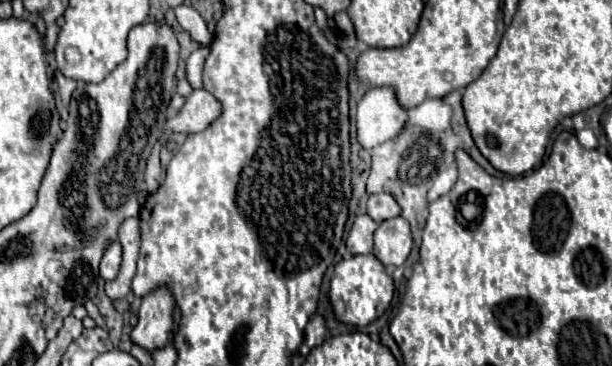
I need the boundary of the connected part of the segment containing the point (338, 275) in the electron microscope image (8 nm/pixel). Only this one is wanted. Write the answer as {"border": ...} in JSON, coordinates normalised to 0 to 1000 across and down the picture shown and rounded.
{"border":[[[578,697],[549,724],[549,740],[539,773],[539,806],[552,806],[565,833],[565,850],[556,872],[559,883],[595,893],[611,872],[618,872],[634,844],[644,806],[644,779],[641,779],[641,757],[634,757],[627,724],[618,719],[611,697]]]}

